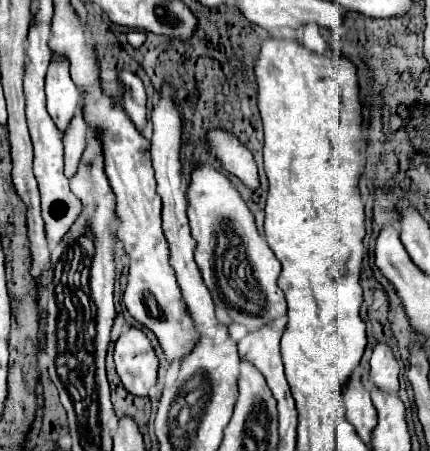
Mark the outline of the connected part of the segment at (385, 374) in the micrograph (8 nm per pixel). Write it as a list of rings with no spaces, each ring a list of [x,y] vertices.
[[[380,340],[372,352],[372,360],[370,360],[370,380],[372,384],[376,384],[378,388],[382,388],[384,392],[398,392],[398,376],[400,376],[400,364],[394,358],[392,348],[388,346],[388,342]]]

